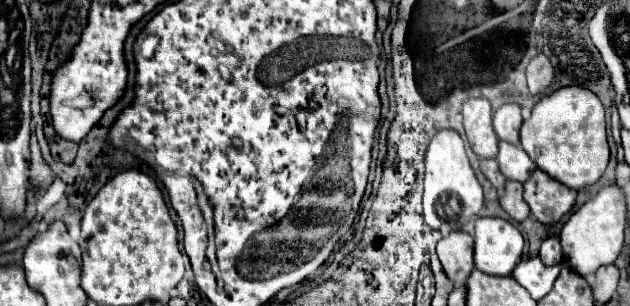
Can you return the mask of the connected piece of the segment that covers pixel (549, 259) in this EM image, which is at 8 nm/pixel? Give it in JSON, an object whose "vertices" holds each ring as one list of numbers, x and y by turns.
{"vertices":[[546,238,542,242,542,248,540,248,540,260,544,262,544,266,558,266,558,264,562,264,560,244,552,244,552,238]]}

